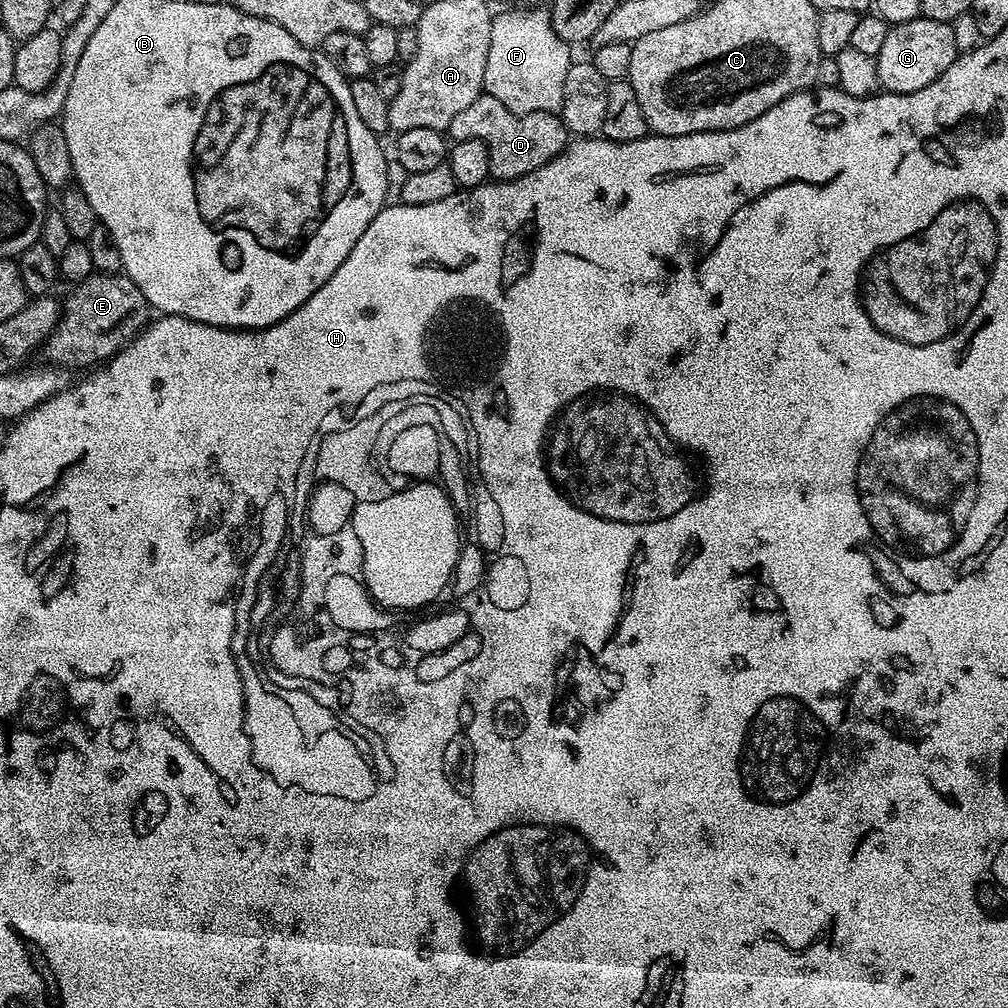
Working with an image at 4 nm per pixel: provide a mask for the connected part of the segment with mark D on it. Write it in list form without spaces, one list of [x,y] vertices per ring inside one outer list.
[[[481,94],[466,106],[466,110],[461,110],[446,132],[453,141],[478,138],[486,142],[490,150],[490,177],[493,181],[522,178],[522,174],[530,174],[530,170],[546,166],[546,162],[553,160],[570,143],[568,127],[557,113],[535,112],[519,116],[506,110],[498,98],[487,94]]]

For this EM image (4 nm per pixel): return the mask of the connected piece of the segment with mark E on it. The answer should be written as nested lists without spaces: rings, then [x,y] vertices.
[[[96,272],[71,285],[72,293],[63,297],[60,320],[42,345],[49,365],[91,369],[122,351],[150,323],[148,300],[129,276],[115,272]]]

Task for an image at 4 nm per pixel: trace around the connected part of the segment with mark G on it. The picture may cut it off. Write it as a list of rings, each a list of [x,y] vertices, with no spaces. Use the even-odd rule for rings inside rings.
[[[911,20],[889,27],[886,43],[876,55],[880,87],[886,92],[913,92],[930,86],[957,58],[952,25],[933,20]]]

